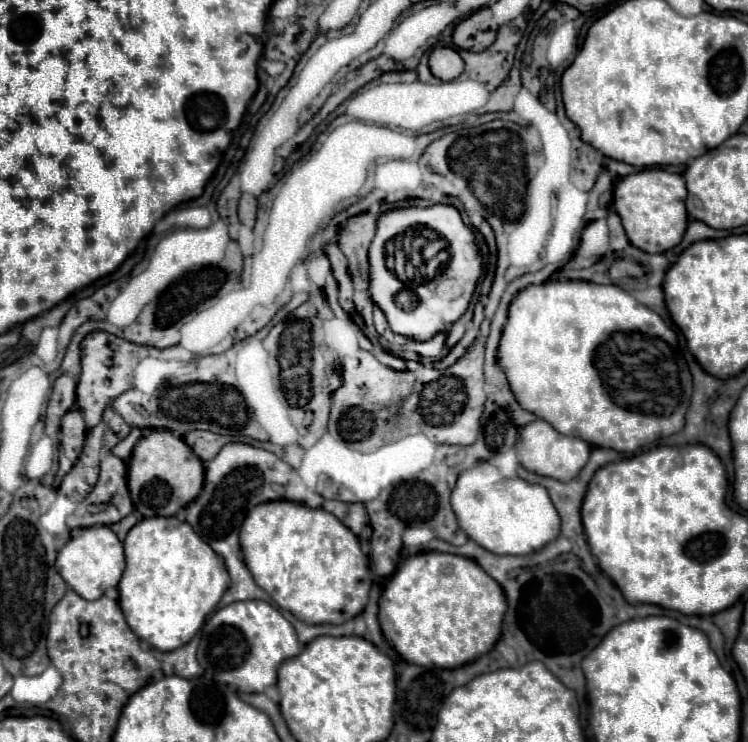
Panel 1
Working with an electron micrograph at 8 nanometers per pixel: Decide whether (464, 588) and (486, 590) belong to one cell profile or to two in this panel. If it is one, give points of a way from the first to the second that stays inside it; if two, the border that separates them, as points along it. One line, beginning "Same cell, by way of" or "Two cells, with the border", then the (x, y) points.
Same cell, by way of (475, 590)

